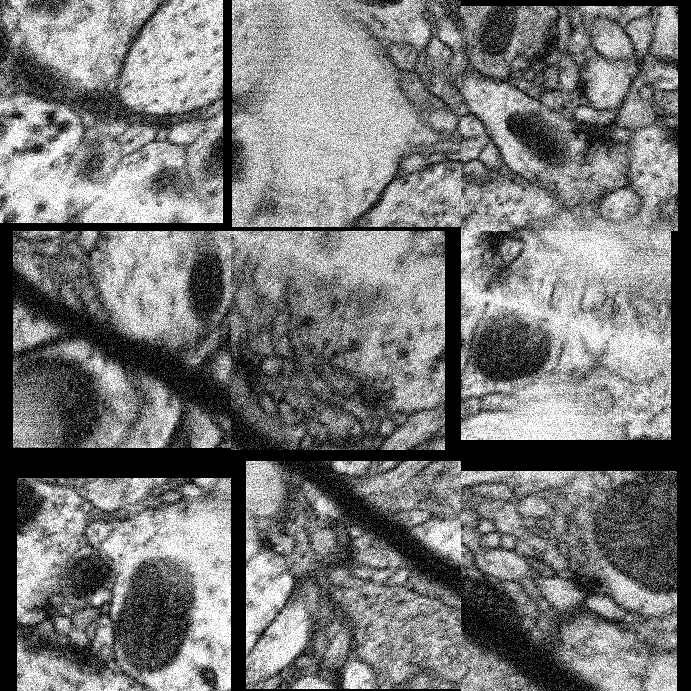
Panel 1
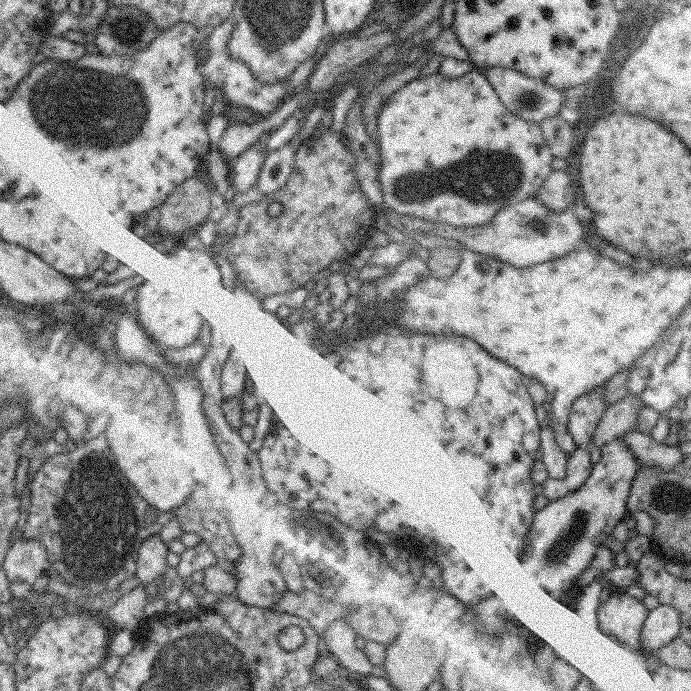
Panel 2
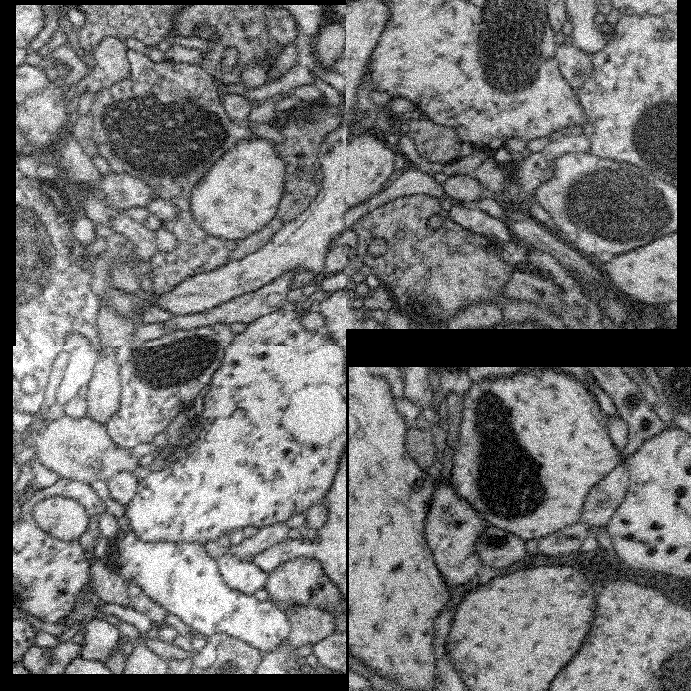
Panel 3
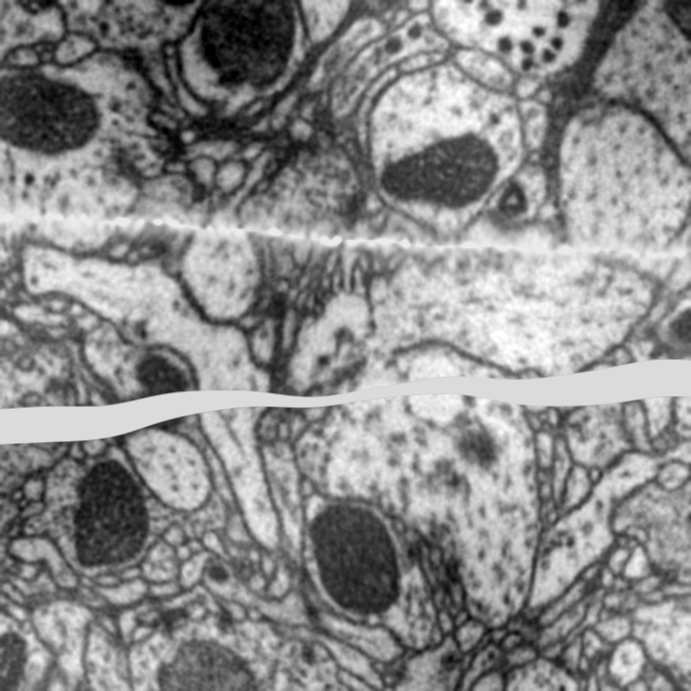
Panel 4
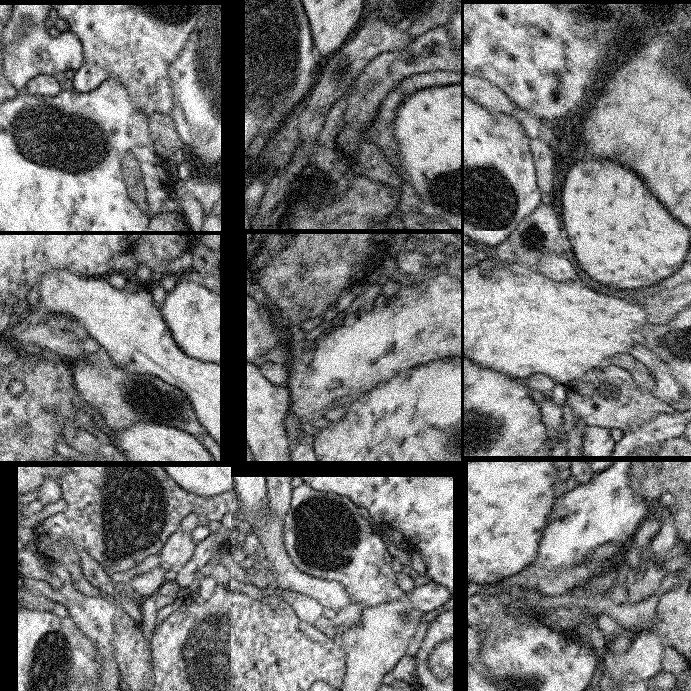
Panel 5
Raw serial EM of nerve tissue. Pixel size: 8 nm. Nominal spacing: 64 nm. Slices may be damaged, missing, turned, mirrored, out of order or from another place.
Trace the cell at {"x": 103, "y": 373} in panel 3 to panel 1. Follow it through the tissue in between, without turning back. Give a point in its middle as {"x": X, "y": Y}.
{"x": 572, "y": 282}

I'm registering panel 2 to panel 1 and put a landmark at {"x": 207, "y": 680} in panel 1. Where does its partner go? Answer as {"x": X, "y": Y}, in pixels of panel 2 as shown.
{"x": 2, "y": 193}

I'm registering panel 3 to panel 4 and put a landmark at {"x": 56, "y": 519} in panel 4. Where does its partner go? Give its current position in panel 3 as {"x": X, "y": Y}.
{"x": 144, "y": 77}

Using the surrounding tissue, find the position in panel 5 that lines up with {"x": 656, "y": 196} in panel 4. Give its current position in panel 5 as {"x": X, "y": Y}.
{"x": 652, "y": 241}

